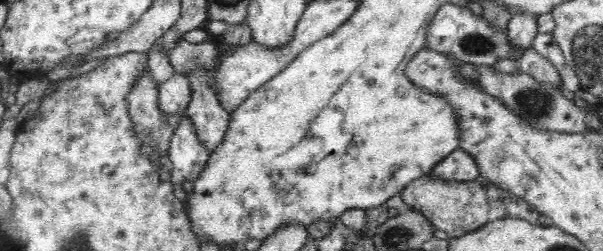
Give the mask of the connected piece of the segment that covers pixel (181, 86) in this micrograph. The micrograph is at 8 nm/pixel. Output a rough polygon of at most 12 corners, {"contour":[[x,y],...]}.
{"contour":[[175,71],[160,86],[160,109],[187,109],[192,93],[189,76]]}

